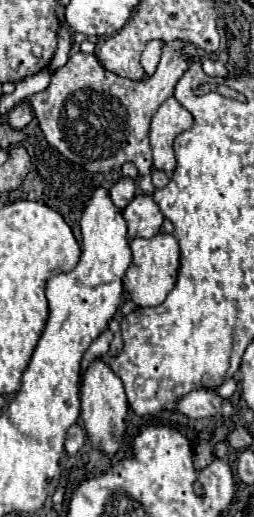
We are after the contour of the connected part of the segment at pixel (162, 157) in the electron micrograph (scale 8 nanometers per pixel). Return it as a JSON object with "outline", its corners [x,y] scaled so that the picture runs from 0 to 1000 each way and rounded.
{"outline":[[[661,190],[622,217],[598,228],[591,240],[591,282],[598,282],[602,323],[614,329],[646,329],[654,337],[677,337],[693,325],[693,306],[685,306],[685,267],[756,248],[756,221],[701,201],[693,190]]]}

